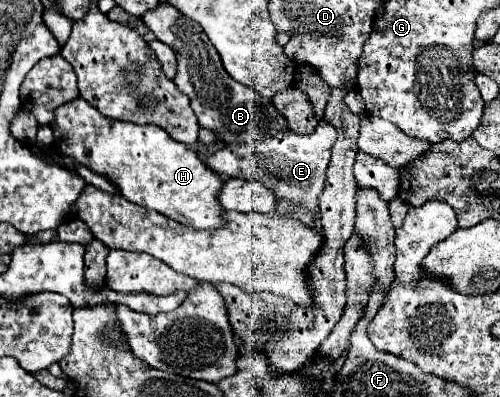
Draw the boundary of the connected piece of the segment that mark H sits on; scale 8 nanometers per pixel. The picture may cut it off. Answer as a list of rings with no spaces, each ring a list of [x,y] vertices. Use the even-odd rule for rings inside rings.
[[[79,97],[57,109],[51,129],[55,131],[53,145],[61,153],[109,177],[127,201],[155,209],[193,229],[221,229],[227,223],[223,217],[225,209],[219,201],[219,191],[225,183],[223,177],[209,169],[193,149],[173,141],[161,127],[101,117],[95,107]]]

